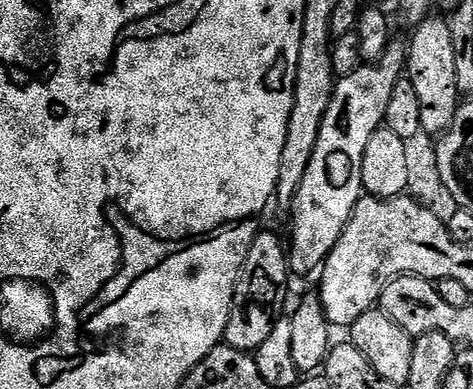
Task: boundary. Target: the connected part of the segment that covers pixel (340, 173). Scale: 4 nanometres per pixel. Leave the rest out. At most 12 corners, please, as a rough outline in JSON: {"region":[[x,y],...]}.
{"region":[[405,42],[337,80],[290,206],[293,274],[315,274],[364,193],[362,155]]}

